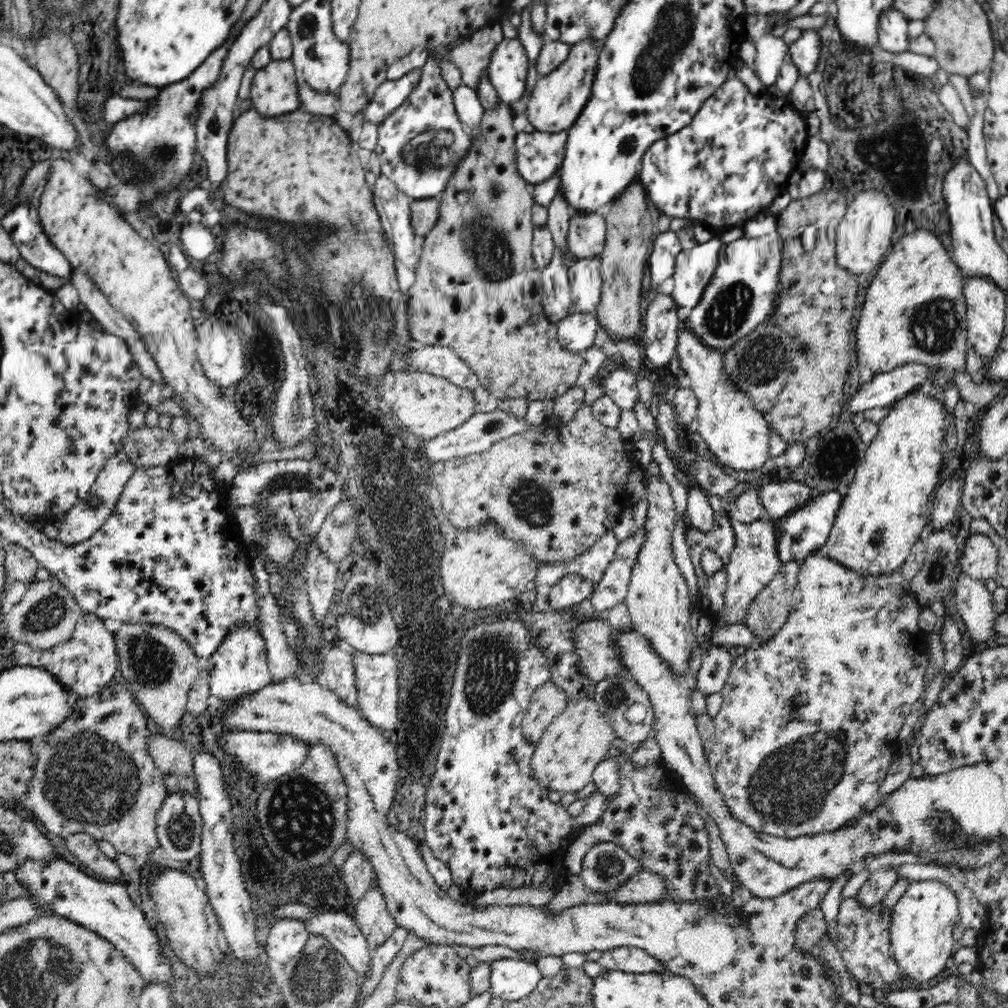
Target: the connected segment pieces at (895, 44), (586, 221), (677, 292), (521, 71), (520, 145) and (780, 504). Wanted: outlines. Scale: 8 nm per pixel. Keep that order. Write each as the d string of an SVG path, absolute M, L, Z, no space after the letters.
M886 7L878 17L878 43L894 53L908 49L908 21L896 7Z
M604 213L573 214L568 228L570 251L579 259L601 259L606 243Z
M714 236L713 240L682 250L676 256L672 296L678 306L680 321L685 322L692 308L700 304L702 294L714 276L723 246L720 238Z
M504 38L492 58L486 72L500 100L514 106L520 103L528 86L529 59L519 39Z
M531 129L516 138L518 173L530 184L551 180L561 171L569 132L538 133Z
M798 481L776 482L776 484L764 484L760 489L760 499L764 501L766 510L773 518L782 518L794 510L788 508L802 508L806 506L817 494L812 487Z

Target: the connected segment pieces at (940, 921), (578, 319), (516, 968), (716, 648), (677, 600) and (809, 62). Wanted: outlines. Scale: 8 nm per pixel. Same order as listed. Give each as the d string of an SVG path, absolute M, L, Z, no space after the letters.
M938 880L911 881L905 893L893 906L890 945L894 959L902 967L904 979L929 986L939 972L950 969L954 948L954 926L960 923L958 898L946 883Z
M576 311L556 323L556 334L564 349L581 353L594 343L598 319L591 314Z
M498 958L489 964L489 991L494 998L517 1001L537 987L541 976L535 963Z
M713 642L711 645L696 674L696 685L704 696L724 690L728 674L737 658L731 648Z
M652 476L652 478L648 478L645 481L647 492L646 494L646 500L649 502L649 509L647 512L647 521L645 523L646 531L648 531L648 534L646 534L646 542L644 542L644 546L642 546L642 550L640 550L640 554L638 554L638 558L636 558L636 562L634 562L634 566L632 568L632 576L630 577L630 583L627 589L627 596L625 599L626 606L628 607L628 612L630 613L630 618L632 619L633 627L636 629L636 632L638 634L641 634L642 636L645 636L647 640L649 641L650 647L654 649L654 653L664 661L664 665L668 665L668 667L673 670L674 674L677 674L677 676L681 676L684 678L686 674L688 674L688 670L690 670L691 663L692 663L692 654L695 650L695 637L694 634L692 634L692 628L690 626L690 616L691 616L691 610L690 610L690 600L688 595L688 588L686 586L686 582L684 581L684 578L680 575L680 572L678 571L678 567L676 567L676 564L674 563L672 559L672 551L671 551L671 539L672 539L672 530L674 528L674 521L676 520L676 510L674 509L674 499L672 499L672 494L670 493L670 486L662 477L658 476Z
M804 30L800 38L788 45L789 58L793 60L801 70L802 75L812 72L818 64L818 57L820 56L820 41L816 30Z

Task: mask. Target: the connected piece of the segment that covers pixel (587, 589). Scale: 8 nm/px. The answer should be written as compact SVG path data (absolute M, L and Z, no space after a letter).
M566 574L562 580L548 589L548 609L565 611L589 601L595 586L575 574Z

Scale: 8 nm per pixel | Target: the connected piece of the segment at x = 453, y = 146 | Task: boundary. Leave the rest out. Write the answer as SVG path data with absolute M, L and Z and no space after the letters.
M438 50L428 52L429 57L419 70L418 82L410 96L377 127L379 138L375 152L382 175L411 200L434 198L440 194L472 144L472 132L457 120L452 91L436 61Z

